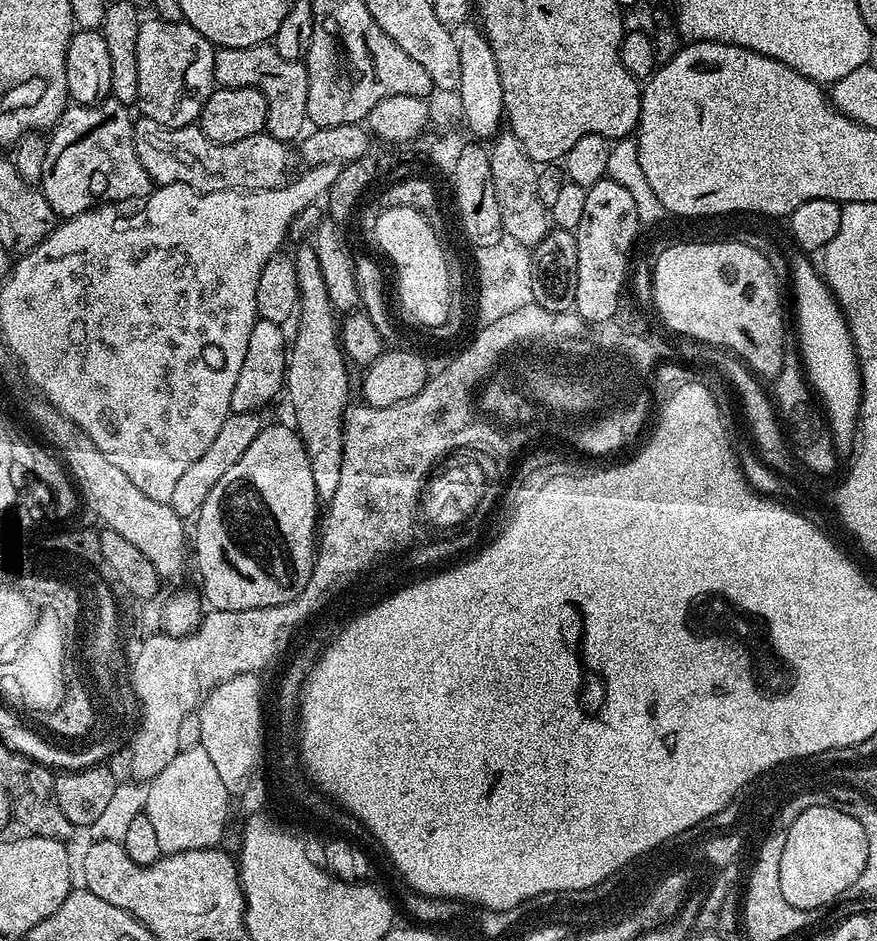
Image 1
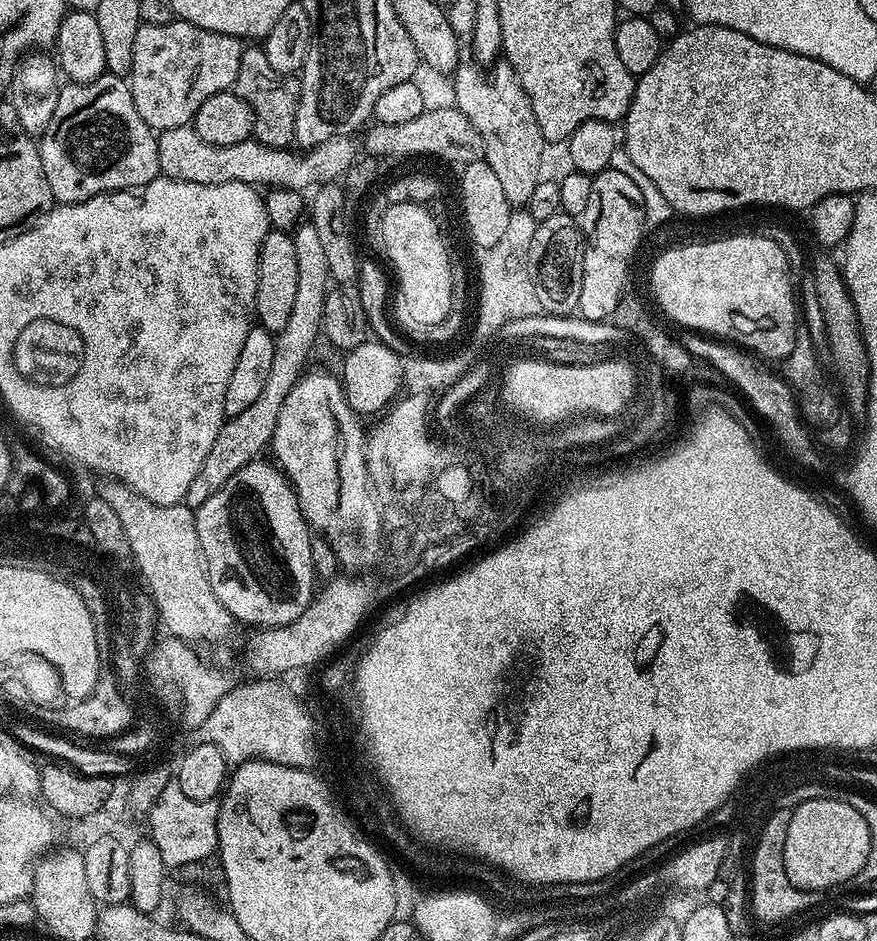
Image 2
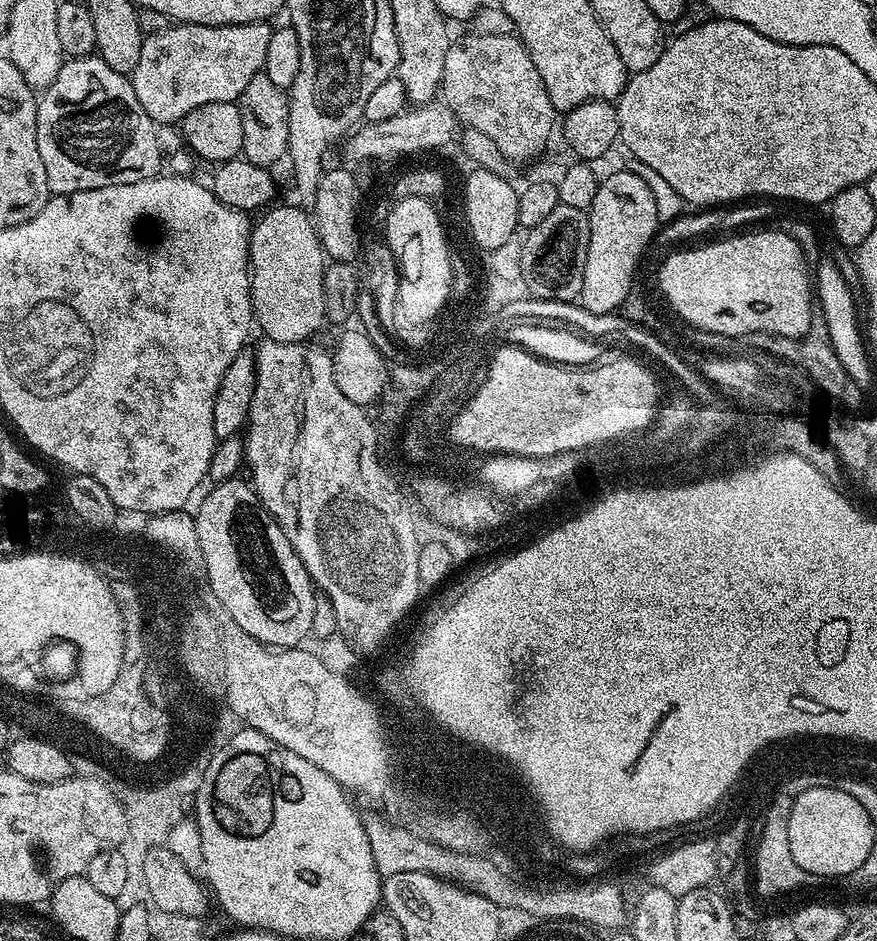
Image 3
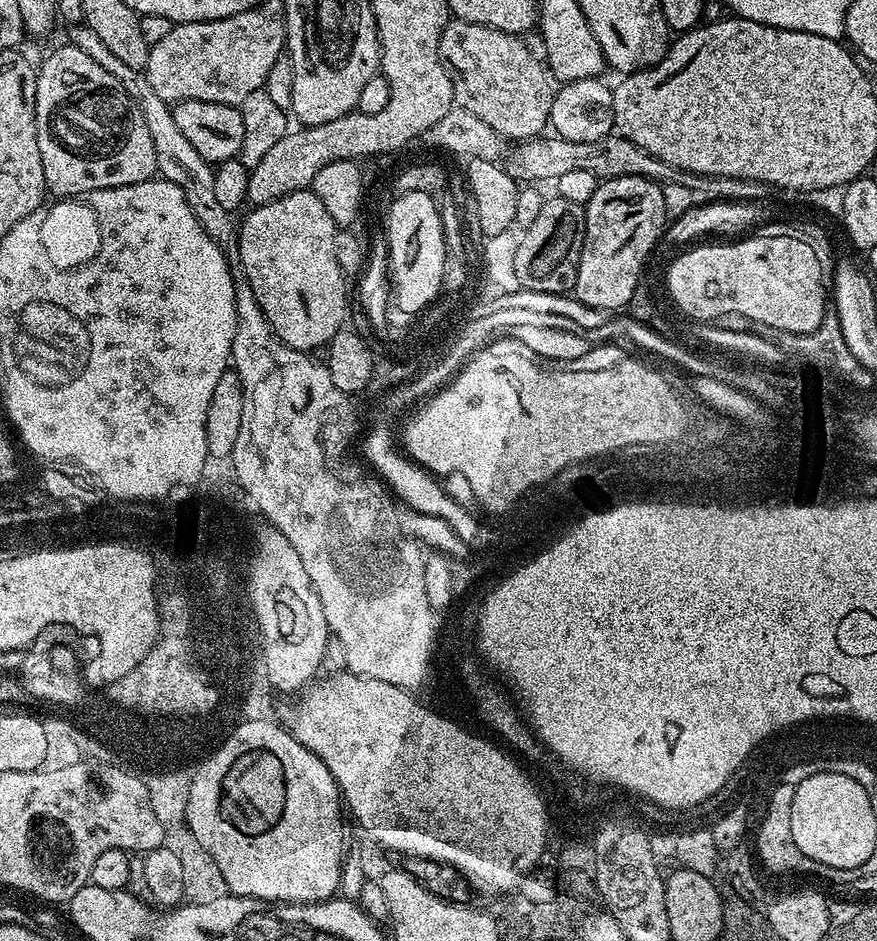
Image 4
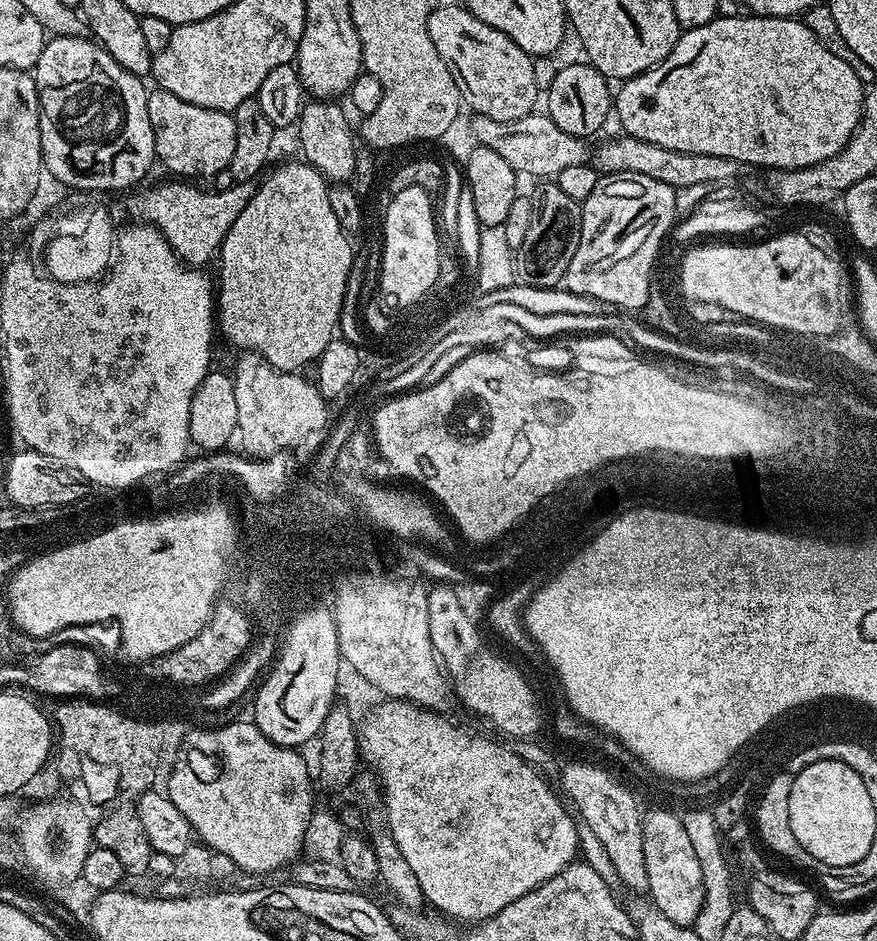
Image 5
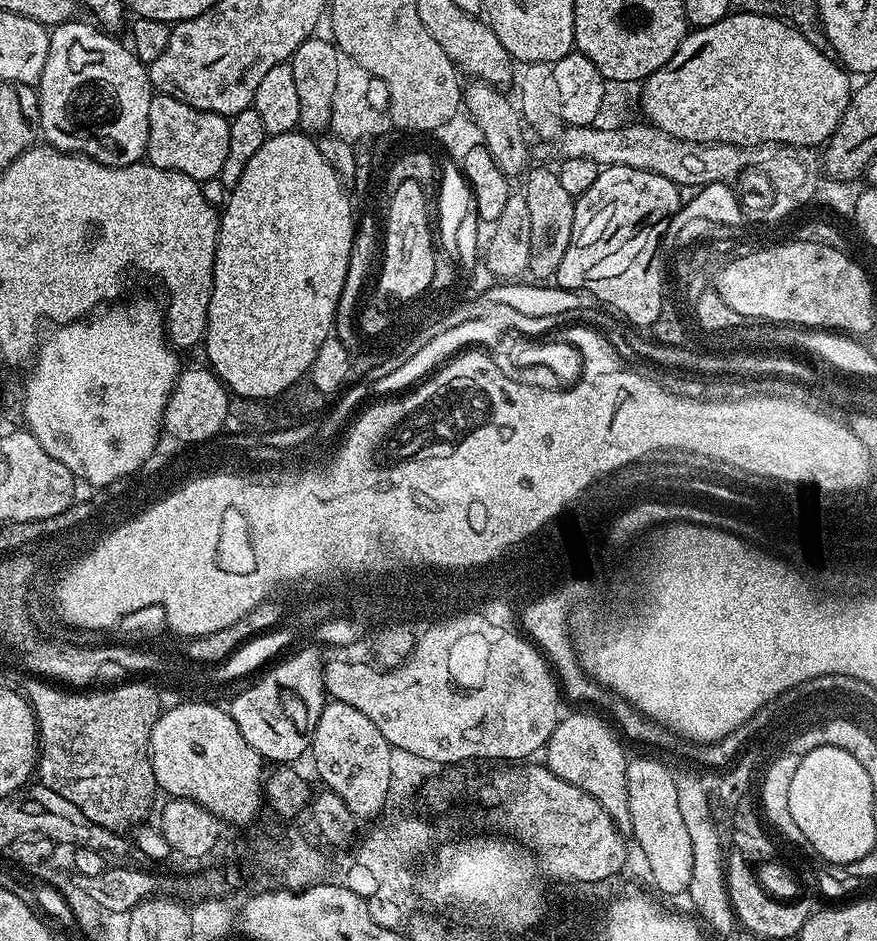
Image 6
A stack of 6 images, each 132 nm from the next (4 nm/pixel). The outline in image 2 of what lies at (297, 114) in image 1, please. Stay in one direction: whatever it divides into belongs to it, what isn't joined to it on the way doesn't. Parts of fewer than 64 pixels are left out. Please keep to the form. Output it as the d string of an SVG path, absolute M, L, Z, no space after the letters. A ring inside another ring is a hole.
M245 47L242 66L238 66L238 78L234 85L238 98L245 100L254 110L253 137L271 148L286 148L296 138L296 115L300 101L300 82L296 76L283 76L273 70L266 59L263 47Z

